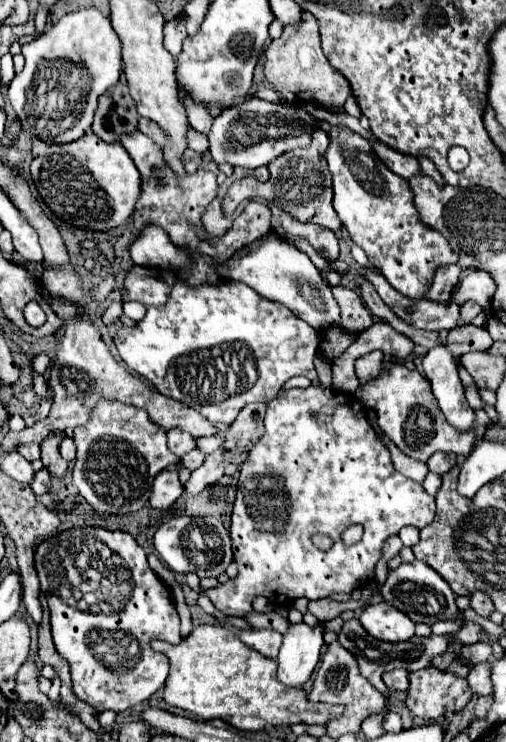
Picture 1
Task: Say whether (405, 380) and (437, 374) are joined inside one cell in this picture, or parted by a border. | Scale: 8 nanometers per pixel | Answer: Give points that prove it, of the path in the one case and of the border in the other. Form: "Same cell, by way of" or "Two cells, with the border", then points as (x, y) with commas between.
Two cells, with the border (425, 375), (431, 383), (432, 391), (438, 400), (446, 421), (458, 431), (470, 432)

